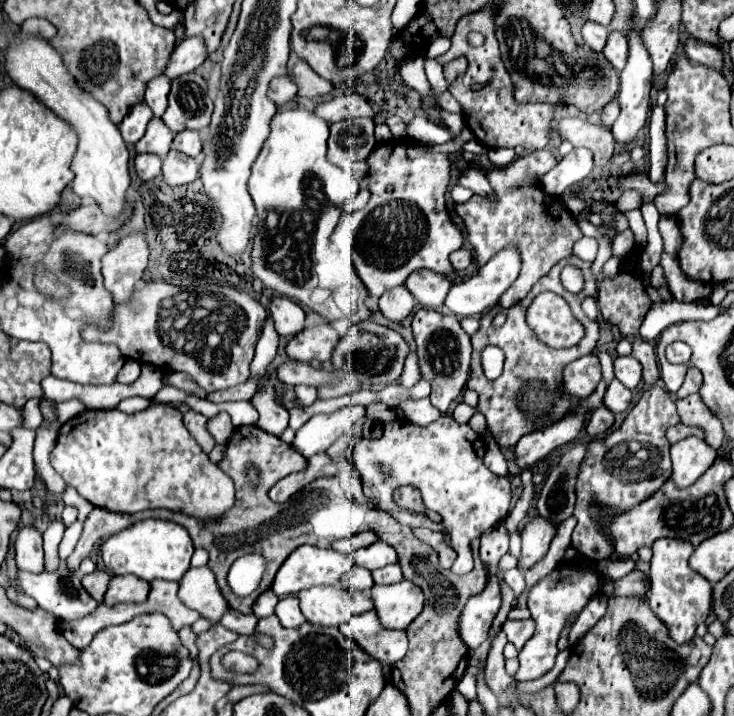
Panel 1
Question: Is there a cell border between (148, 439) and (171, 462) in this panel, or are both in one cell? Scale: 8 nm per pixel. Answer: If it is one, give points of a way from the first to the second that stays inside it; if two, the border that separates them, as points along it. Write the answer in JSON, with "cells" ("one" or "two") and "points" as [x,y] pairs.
{"cells":"one","points":[[152,460]]}

